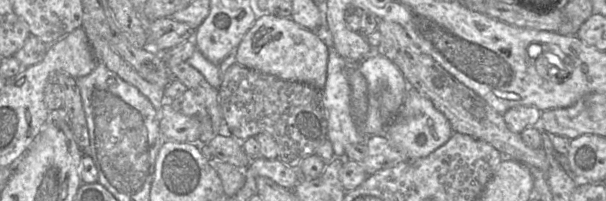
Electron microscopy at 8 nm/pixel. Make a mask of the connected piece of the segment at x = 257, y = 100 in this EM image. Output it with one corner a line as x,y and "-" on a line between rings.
235,63
225,73
218,101
229,135
240,142
267,133
276,142
278,159
298,169
302,160
314,155
327,139
327,113
322,90
306,83
285,81
276,76

